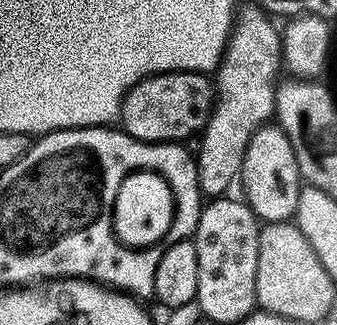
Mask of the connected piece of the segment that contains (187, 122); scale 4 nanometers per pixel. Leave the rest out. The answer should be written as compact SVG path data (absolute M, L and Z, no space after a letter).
M163 71L157 75L151 75L146 77L142 81L138 81L138 85L134 85L126 93L126 97L122 101L120 106L120 118L118 120L119 126L127 133L130 137L134 137L138 141L143 143L180 143L181 141L188 141L188 139L193 135L193 137L199 136L203 132L204 126L208 123L208 117L212 114L212 105L214 102L214 83L207 74L198 71Z

